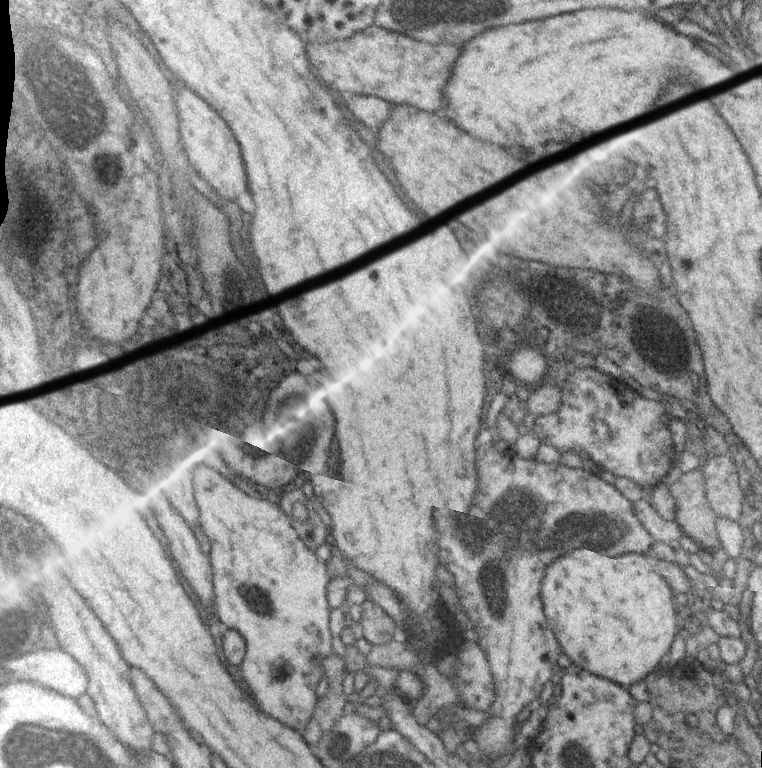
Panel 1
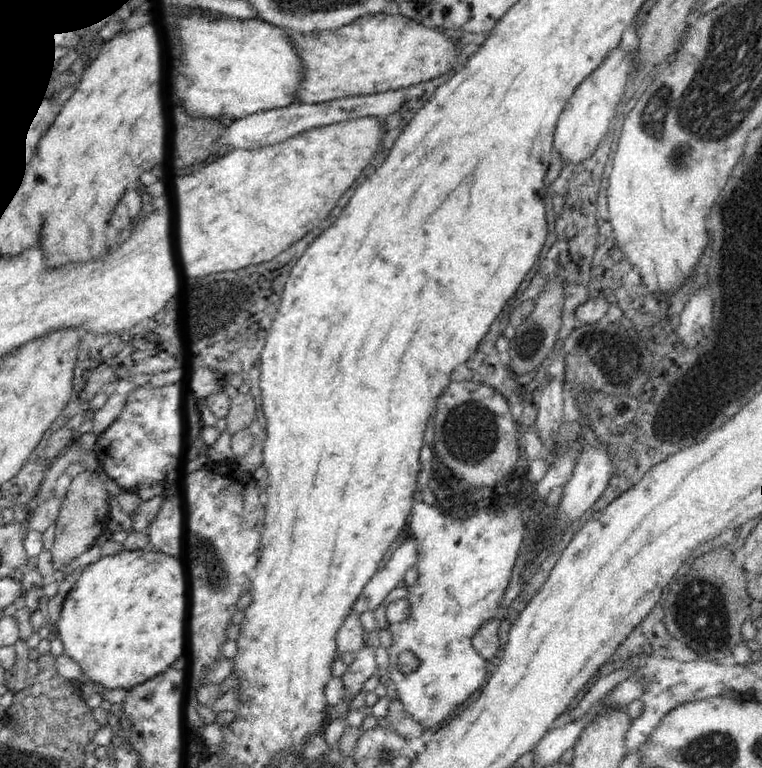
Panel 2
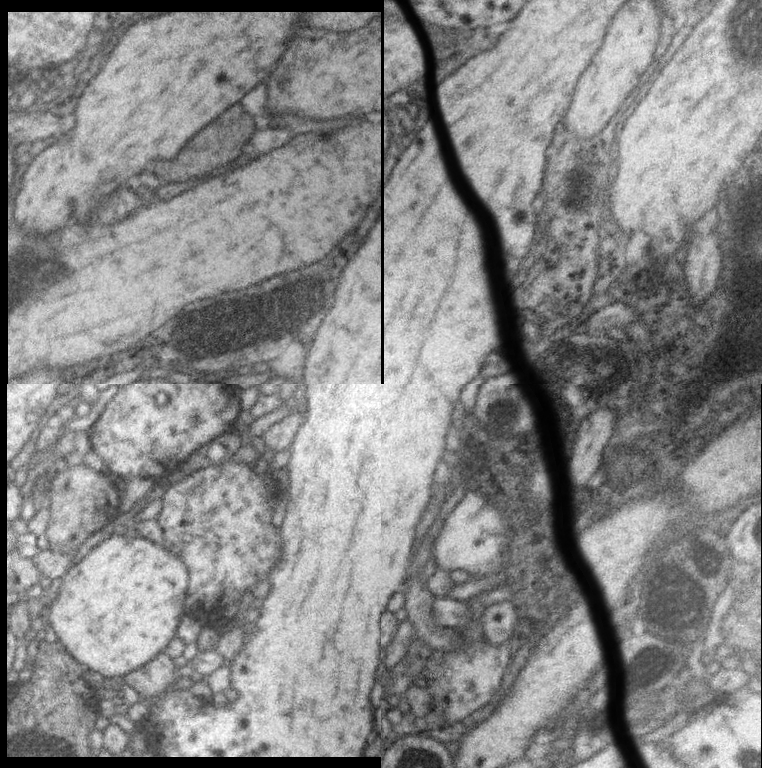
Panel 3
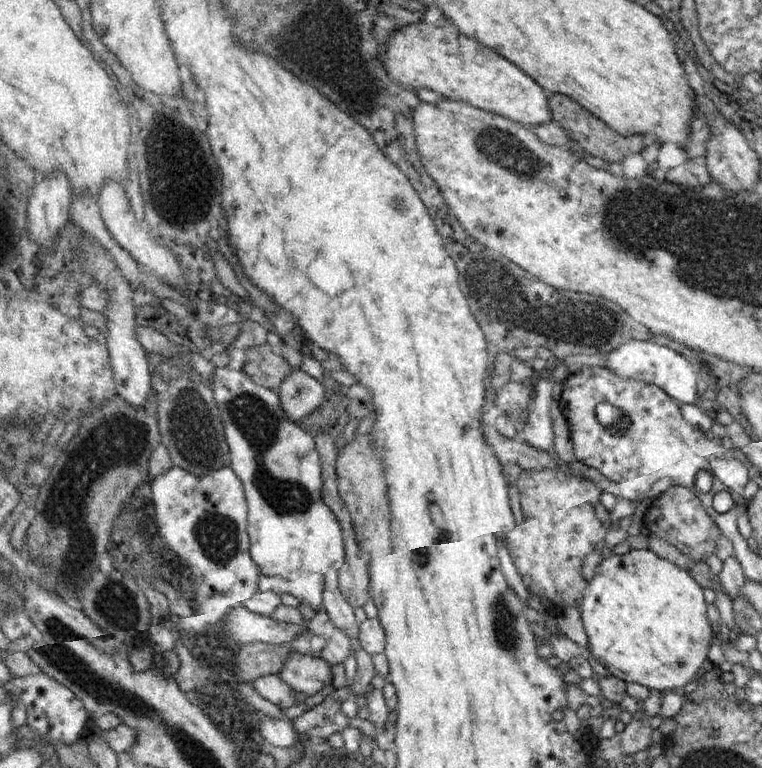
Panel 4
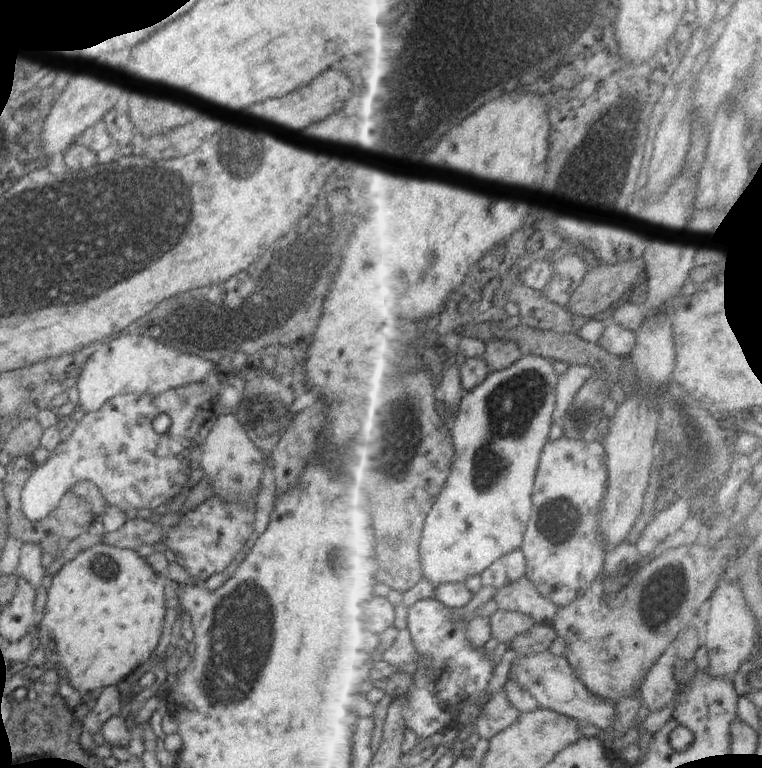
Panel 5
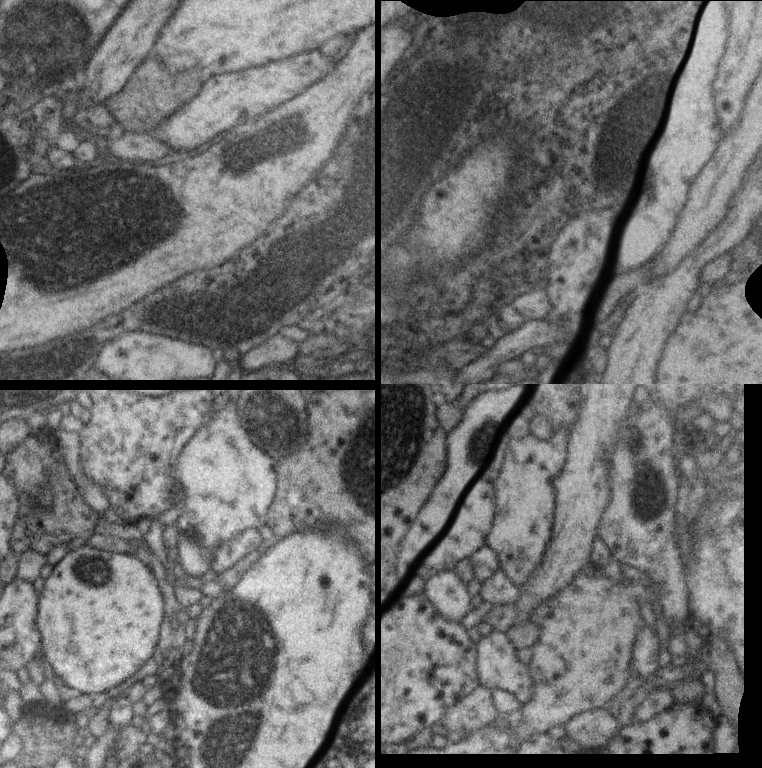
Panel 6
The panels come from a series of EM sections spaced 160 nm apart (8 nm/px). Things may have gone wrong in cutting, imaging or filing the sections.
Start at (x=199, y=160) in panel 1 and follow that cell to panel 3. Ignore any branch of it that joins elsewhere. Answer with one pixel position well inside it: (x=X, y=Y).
(x=615, y=73)

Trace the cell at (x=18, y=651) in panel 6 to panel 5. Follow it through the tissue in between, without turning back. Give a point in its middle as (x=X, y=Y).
(x=16, y=620)

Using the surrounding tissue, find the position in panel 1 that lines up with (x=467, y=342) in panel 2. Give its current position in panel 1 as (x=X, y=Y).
(x=302, y=327)

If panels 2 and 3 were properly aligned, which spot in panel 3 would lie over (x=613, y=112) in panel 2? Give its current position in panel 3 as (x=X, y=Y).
(x=610, y=114)

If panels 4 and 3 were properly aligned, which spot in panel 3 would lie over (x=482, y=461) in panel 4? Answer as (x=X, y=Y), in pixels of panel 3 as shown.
(x=310, y=448)

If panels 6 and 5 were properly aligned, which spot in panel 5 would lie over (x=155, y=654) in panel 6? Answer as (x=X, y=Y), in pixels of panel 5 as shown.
(x=154, y=649)

